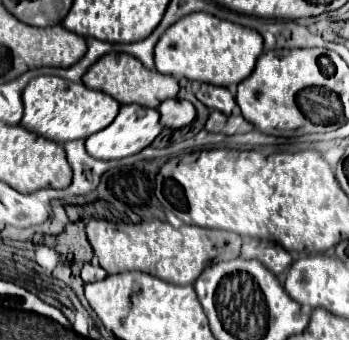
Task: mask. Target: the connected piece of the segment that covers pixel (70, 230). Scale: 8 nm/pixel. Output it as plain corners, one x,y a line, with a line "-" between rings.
83,221
77,223
69,223
65,227
65,231
61,235
55,237
55,249
61,255
61,259
65,261
91,261
91,257
87,255
91,251
91,247
85,241
85,225

